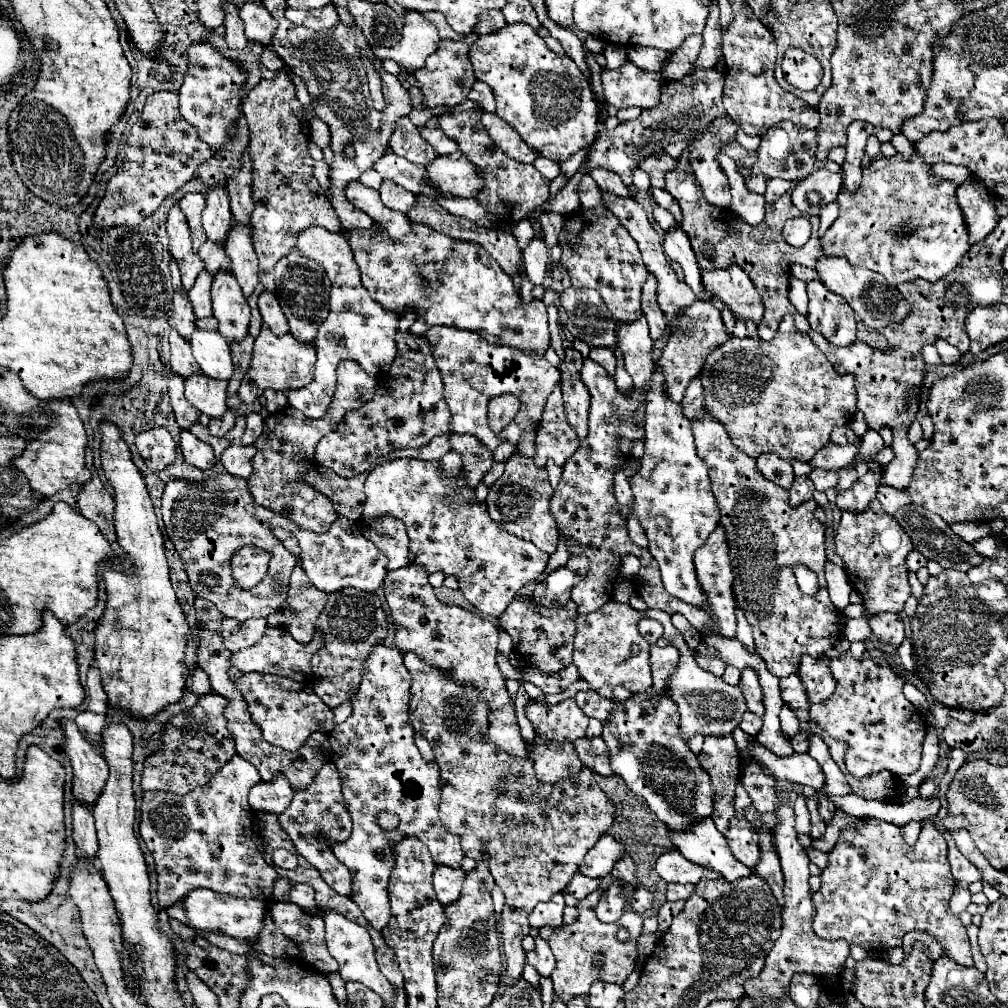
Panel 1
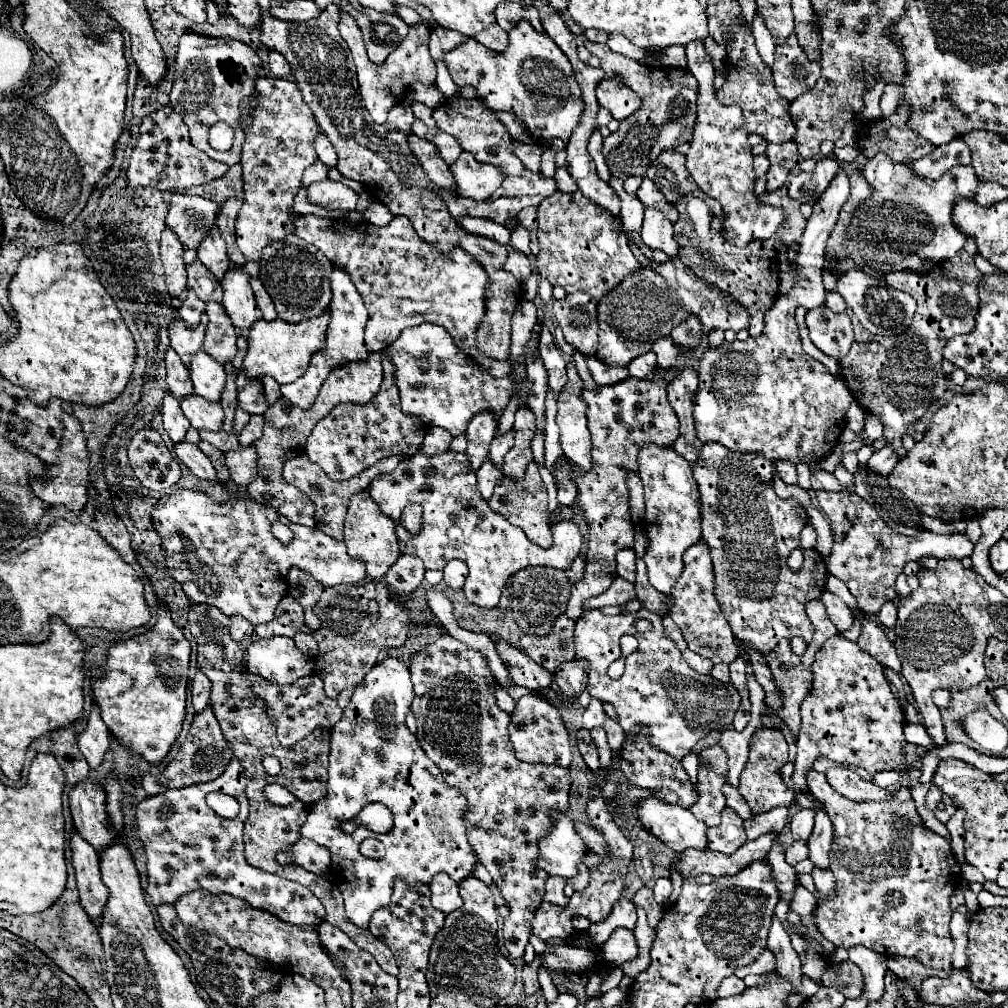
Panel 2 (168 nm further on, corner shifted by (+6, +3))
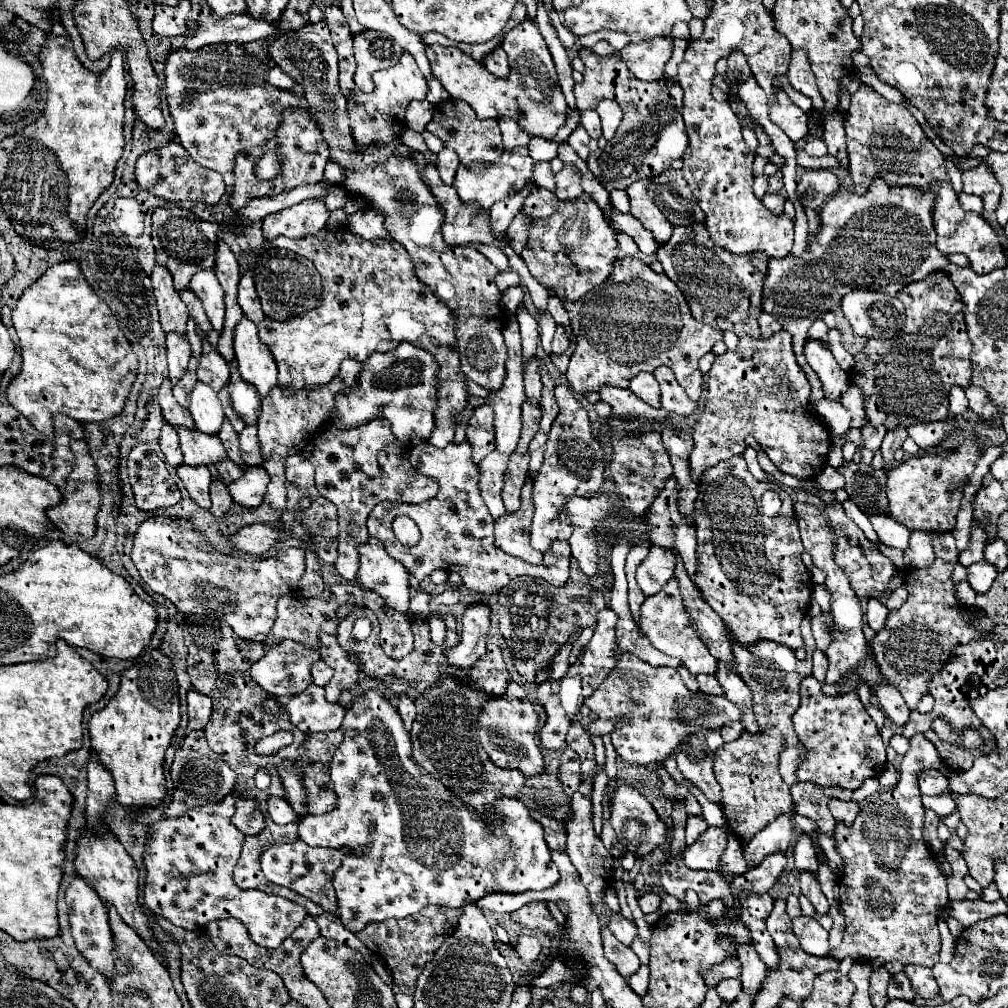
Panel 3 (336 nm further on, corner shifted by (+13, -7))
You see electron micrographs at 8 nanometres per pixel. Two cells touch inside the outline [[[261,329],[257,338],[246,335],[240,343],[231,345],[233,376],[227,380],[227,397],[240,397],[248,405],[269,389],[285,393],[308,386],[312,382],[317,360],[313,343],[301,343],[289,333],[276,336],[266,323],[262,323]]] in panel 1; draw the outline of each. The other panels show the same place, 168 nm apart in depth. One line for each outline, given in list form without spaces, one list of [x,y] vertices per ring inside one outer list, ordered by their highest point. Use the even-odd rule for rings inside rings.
[[[262,323],[261,329],[254,341],[250,369],[245,372],[244,380],[236,395],[248,405],[256,402],[264,391],[269,389],[285,393],[288,390],[308,386],[312,382],[317,360],[316,347],[313,343],[301,343],[289,333],[276,336],[266,323]]]
[[[246,335],[240,343],[231,345],[233,376],[230,377],[230,380],[227,380],[227,397],[237,395],[244,380],[245,372],[250,369],[254,341],[254,337]]]

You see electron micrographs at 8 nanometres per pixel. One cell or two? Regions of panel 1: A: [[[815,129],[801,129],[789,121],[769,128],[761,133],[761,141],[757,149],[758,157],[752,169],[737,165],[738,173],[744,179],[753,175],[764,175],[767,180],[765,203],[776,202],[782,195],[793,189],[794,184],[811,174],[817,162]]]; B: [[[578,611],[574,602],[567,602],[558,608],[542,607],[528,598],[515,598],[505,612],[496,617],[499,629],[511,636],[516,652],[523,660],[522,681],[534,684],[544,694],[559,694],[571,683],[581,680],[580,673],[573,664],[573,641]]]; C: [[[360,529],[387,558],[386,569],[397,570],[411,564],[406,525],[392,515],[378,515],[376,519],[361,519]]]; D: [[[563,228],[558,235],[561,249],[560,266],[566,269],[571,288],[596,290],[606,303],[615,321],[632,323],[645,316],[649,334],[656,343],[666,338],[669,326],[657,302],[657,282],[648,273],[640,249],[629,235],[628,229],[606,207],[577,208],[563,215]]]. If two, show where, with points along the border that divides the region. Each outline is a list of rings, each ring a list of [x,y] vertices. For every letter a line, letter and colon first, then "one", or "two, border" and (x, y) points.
A: two, border (768, 179), (777, 177), (786, 179), (793, 184)
B: two, border (572, 664), (569, 663), (554, 672), (545, 672), (532, 665), (523, 666)
C: one
D: two, border (649, 273), (641, 287), (640, 309), (643, 314)

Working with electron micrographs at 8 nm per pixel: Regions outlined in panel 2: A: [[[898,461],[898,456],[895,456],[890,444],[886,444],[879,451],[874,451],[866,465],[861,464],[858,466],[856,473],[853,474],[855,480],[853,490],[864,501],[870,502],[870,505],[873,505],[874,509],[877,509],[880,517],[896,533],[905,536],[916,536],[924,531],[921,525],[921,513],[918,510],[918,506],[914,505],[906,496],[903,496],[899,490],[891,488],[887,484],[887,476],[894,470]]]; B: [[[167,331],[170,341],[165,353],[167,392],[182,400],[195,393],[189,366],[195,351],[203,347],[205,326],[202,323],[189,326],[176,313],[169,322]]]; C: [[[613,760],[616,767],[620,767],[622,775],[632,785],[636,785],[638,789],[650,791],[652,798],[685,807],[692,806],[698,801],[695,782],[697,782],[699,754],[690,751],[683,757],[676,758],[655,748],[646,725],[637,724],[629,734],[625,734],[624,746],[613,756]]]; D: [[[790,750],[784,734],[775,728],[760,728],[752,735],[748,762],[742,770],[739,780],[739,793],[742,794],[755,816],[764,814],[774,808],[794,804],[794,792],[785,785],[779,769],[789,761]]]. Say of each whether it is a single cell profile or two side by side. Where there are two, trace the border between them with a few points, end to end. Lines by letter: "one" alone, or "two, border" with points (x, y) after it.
A: two, border (865, 465), (864, 467), (869, 472), (875, 475), (886, 476)
B: two, border (171, 345), (171, 348), (188, 366)
C: two, border (681, 758), (681, 764), (685, 772), (694, 782)
D: one

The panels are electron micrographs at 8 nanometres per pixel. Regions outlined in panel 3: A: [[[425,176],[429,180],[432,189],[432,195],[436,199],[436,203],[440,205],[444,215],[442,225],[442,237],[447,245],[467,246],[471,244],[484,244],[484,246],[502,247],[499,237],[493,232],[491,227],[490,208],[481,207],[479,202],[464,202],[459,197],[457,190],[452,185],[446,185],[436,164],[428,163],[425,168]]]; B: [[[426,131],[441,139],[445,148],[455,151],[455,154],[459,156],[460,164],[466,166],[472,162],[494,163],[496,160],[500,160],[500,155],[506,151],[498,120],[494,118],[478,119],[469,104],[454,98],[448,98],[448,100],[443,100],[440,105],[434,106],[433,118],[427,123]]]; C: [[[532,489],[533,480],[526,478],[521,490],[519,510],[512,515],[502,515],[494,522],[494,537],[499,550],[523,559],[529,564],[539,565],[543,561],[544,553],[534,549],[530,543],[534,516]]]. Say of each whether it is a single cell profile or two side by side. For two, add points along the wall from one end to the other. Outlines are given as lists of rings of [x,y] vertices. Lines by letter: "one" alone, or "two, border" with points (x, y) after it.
A: one
B: one
C: one

